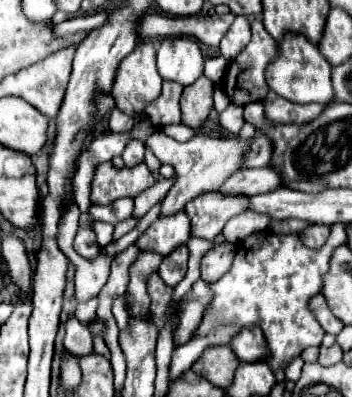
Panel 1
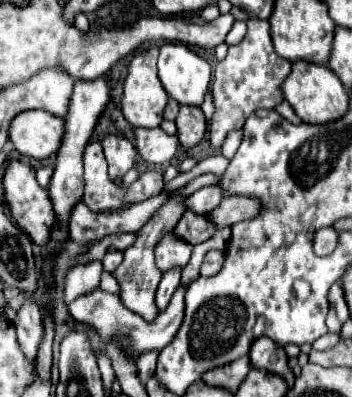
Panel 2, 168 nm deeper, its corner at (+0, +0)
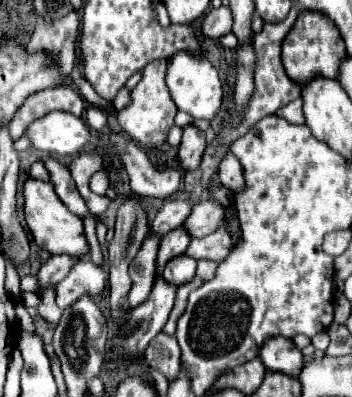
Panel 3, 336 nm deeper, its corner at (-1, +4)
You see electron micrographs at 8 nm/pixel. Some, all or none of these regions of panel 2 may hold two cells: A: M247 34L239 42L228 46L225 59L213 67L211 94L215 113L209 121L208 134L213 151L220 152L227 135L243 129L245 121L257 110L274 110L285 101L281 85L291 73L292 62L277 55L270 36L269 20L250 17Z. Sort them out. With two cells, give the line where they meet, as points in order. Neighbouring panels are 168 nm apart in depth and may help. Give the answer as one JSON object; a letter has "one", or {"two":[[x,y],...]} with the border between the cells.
{"A":"one"}

